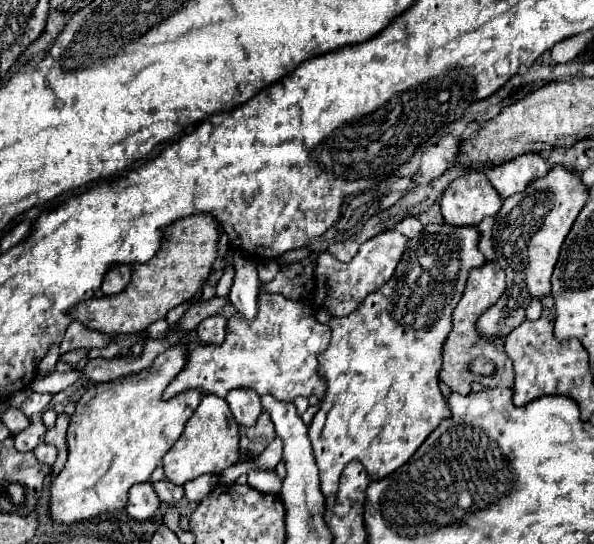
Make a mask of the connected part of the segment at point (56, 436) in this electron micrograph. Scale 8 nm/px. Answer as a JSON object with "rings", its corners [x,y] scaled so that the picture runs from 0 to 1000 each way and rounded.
{"rings":[[[111,759],[99,761],[93,781],[76,800],[76,811],[91,818],[98,827],[94,849],[88,857],[88,879],[104,864],[104,857],[108,857],[108,849],[113,846],[111,796],[116,778],[118,768]]]}

